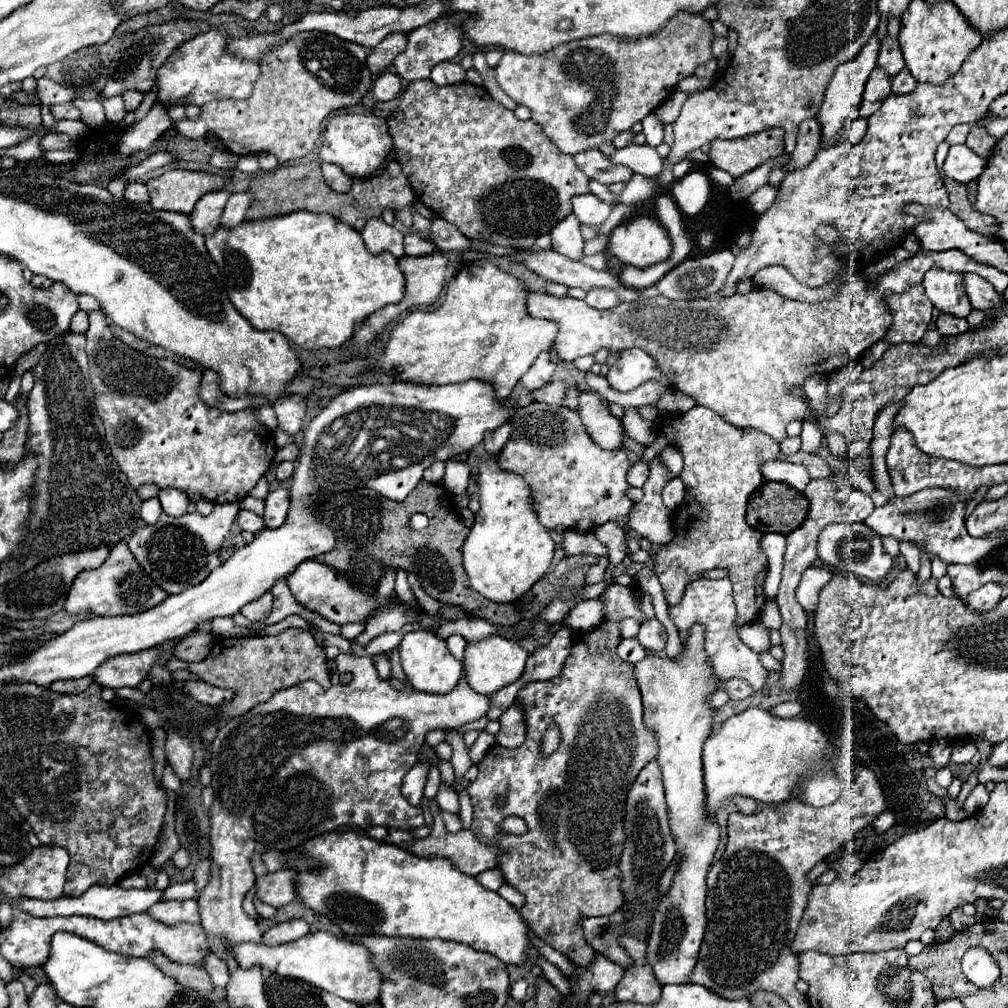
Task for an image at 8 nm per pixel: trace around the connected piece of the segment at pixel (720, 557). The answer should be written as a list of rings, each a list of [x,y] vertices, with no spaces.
[[[695,406],[689,412],[679,414],[679,416],[661,416],[655,422],[655,434],[665,436],[669,440],[669,446],[677,448],[683,454],[685,466],[683,466],[683,472],[679,478],[691,492],[691,500],[681,504],[675,512],[677,514],[675,538],[669,544],[659,546],[657,554],[653,556],[653,560],[655,560],[653,570],[663,586],[667,604],[677,606],[685,594],[687,584],[691,584],[693,580],[699,580],[703,572],[721,568],[721,570],[727,570],[729,578],[733,580],[733,596],[735,596],[735,604],[737,604],[737,626],[757,620],[763,612],[763,606],[769,602],[765,588],[763,588],[765,576],[769,570],[769,562],[761,550],[763,534],[745,522],[745,510],[747,510],[747,502],[749,502],[751,494],[765,482],[765,478],[761,474],[761,464],[765,464],[769,460],[789,460],[793,464],[803,464],[809,470],[811,478],[825,478],[833,470],[827,466],[827,462],[823,458],[817,458],[817,454],[797,452],[793,456],[785,456],[779,448],[779,442],[775,442],[767,434],[763,434],[755,428],[733,426],[723,416],[719,416],[717,412],[713,412],[705,406]]]

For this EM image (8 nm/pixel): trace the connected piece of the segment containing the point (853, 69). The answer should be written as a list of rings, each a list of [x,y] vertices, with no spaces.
[[[875,32],[875,34],[869,38],[869,42],[861,48],[861,52],[859,52],[853,60],[841,64],[841,66],[837,68],[837,72],[835,72],[835,76],[833,76],[833,80],[831,80],[831,84],[829,84],[829,88],[827,88],[827,92],[825,92],[823,106],[821,106],[819,112],[817,112],[817,118],[819,118],[819,122],[821,122],[823,148],[829,148],[829,146],[837,140],[837,136],[841,134],[841,128],[845,128],[845,124],[847,124],[849,120],[859,118],[859,106],[861,106],[863,88],[865,88],[865,82],[867,82],[871,70],[877,66],[877,56],[879,56],[879,40],[877,40],[877,32]]]

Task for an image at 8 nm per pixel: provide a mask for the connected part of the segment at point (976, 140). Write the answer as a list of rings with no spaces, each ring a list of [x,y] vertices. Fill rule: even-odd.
[[[973,126],[971,132],[969,132],[969,136],[967,136],[967,146],[969,146],[975,154],[987,158],[989,152],[993,150],[993,146],[995,146],[995,138],[989,136],[985,128],[975,128],[975,126]]]

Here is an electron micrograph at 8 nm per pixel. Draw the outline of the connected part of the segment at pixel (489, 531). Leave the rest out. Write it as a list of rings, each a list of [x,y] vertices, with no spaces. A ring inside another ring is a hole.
[[[483,460],[477,484],[481,510],[475,516],[471,532],[463,544],[463,566],[471,586],[479,594],[493,602],[515,602],[545,576],[555,554],[555,542],[539,524],[531,508],[529,490],[521,476],[501,472],[497,462]]]

